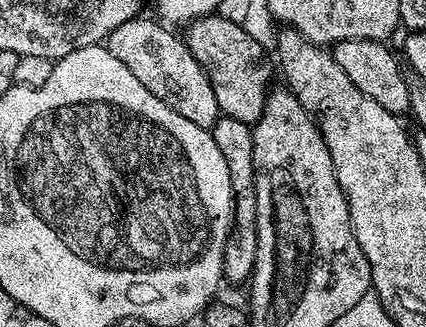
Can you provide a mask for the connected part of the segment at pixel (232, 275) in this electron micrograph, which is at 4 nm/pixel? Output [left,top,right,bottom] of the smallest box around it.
[212,116,258,286]

